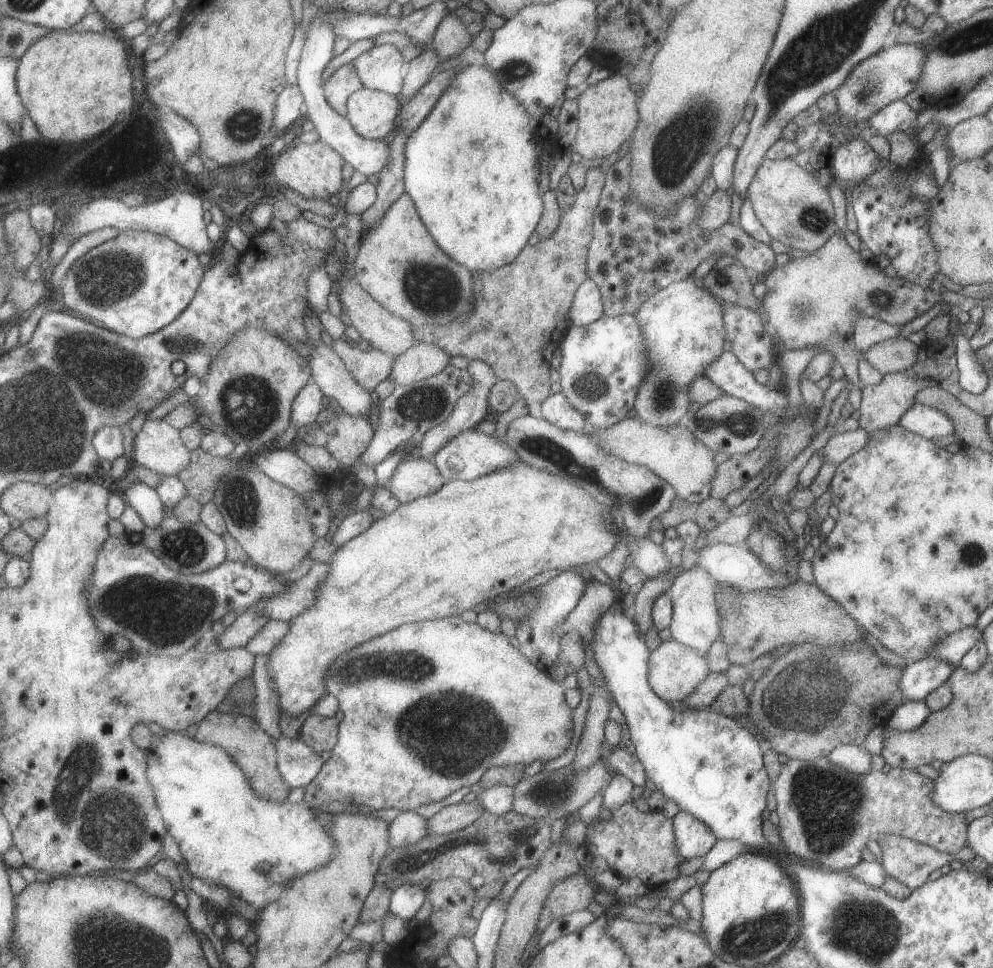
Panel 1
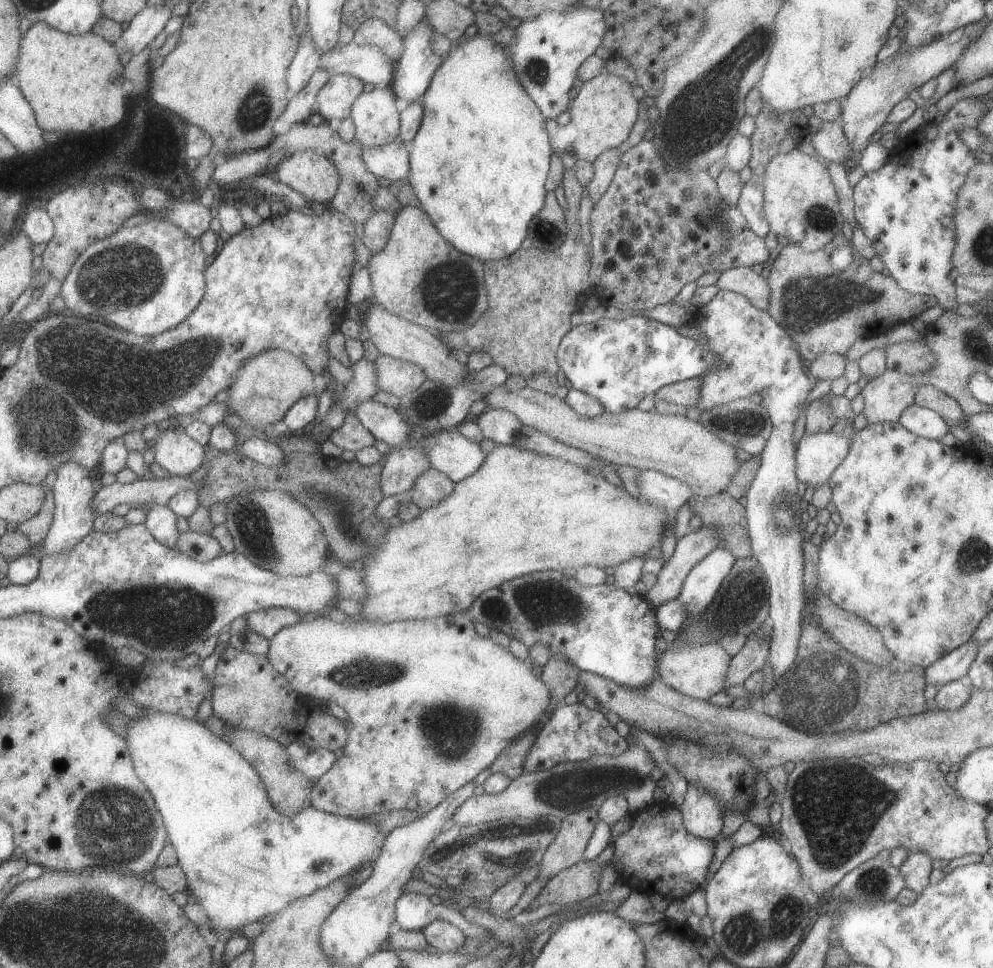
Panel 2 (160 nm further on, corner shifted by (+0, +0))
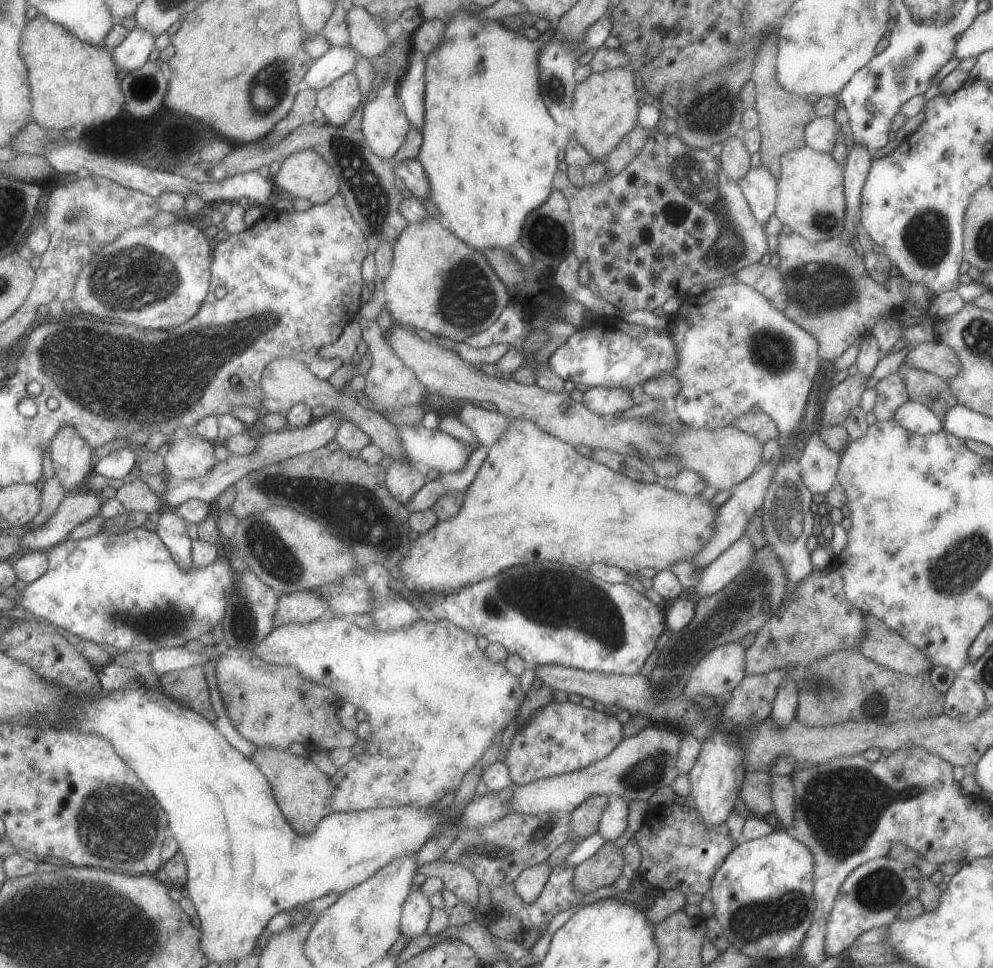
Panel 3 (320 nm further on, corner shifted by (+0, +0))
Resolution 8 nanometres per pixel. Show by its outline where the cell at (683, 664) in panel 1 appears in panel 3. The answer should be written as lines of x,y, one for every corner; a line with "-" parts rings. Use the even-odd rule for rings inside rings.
737,641
706,652
688,676
683,694
689,698
699,695
714,699
732,692
746,676
745,651

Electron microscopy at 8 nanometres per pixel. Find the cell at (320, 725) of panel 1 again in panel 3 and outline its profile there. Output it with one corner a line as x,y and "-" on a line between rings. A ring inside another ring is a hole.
223,645
215,664
215,676
216,687
230,724
245,740
253,742
257,747
287,750
292,742
307,746
314,741
332,750
334,747
351,747
358,740
334,715
340,706
336,694
323,685
308,681
292,666
270,665
258,659
249,649
232,649

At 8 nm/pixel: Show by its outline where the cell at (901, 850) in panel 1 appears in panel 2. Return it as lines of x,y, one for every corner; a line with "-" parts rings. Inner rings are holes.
908,852
904,861
897,867
899,874
903,876
905,887
909,888
915,895
919,894
928,882
932,859
925,852

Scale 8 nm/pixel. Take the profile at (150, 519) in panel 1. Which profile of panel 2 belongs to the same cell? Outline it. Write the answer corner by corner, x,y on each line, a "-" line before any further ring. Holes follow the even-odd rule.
157,504
144,508
144,511
146,514
143,526
149,530
149,534
166,548
175,549
179,538
179,532
175,527
175,514
166,505

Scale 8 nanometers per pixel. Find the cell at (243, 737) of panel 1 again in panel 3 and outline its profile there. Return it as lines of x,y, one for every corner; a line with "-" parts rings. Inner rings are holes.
257,747
250,759
268,780
279,810
297,834
311,834
319,820
333,812
329,804
332,793
330,777
321,772
307,756
298,757
287,750

